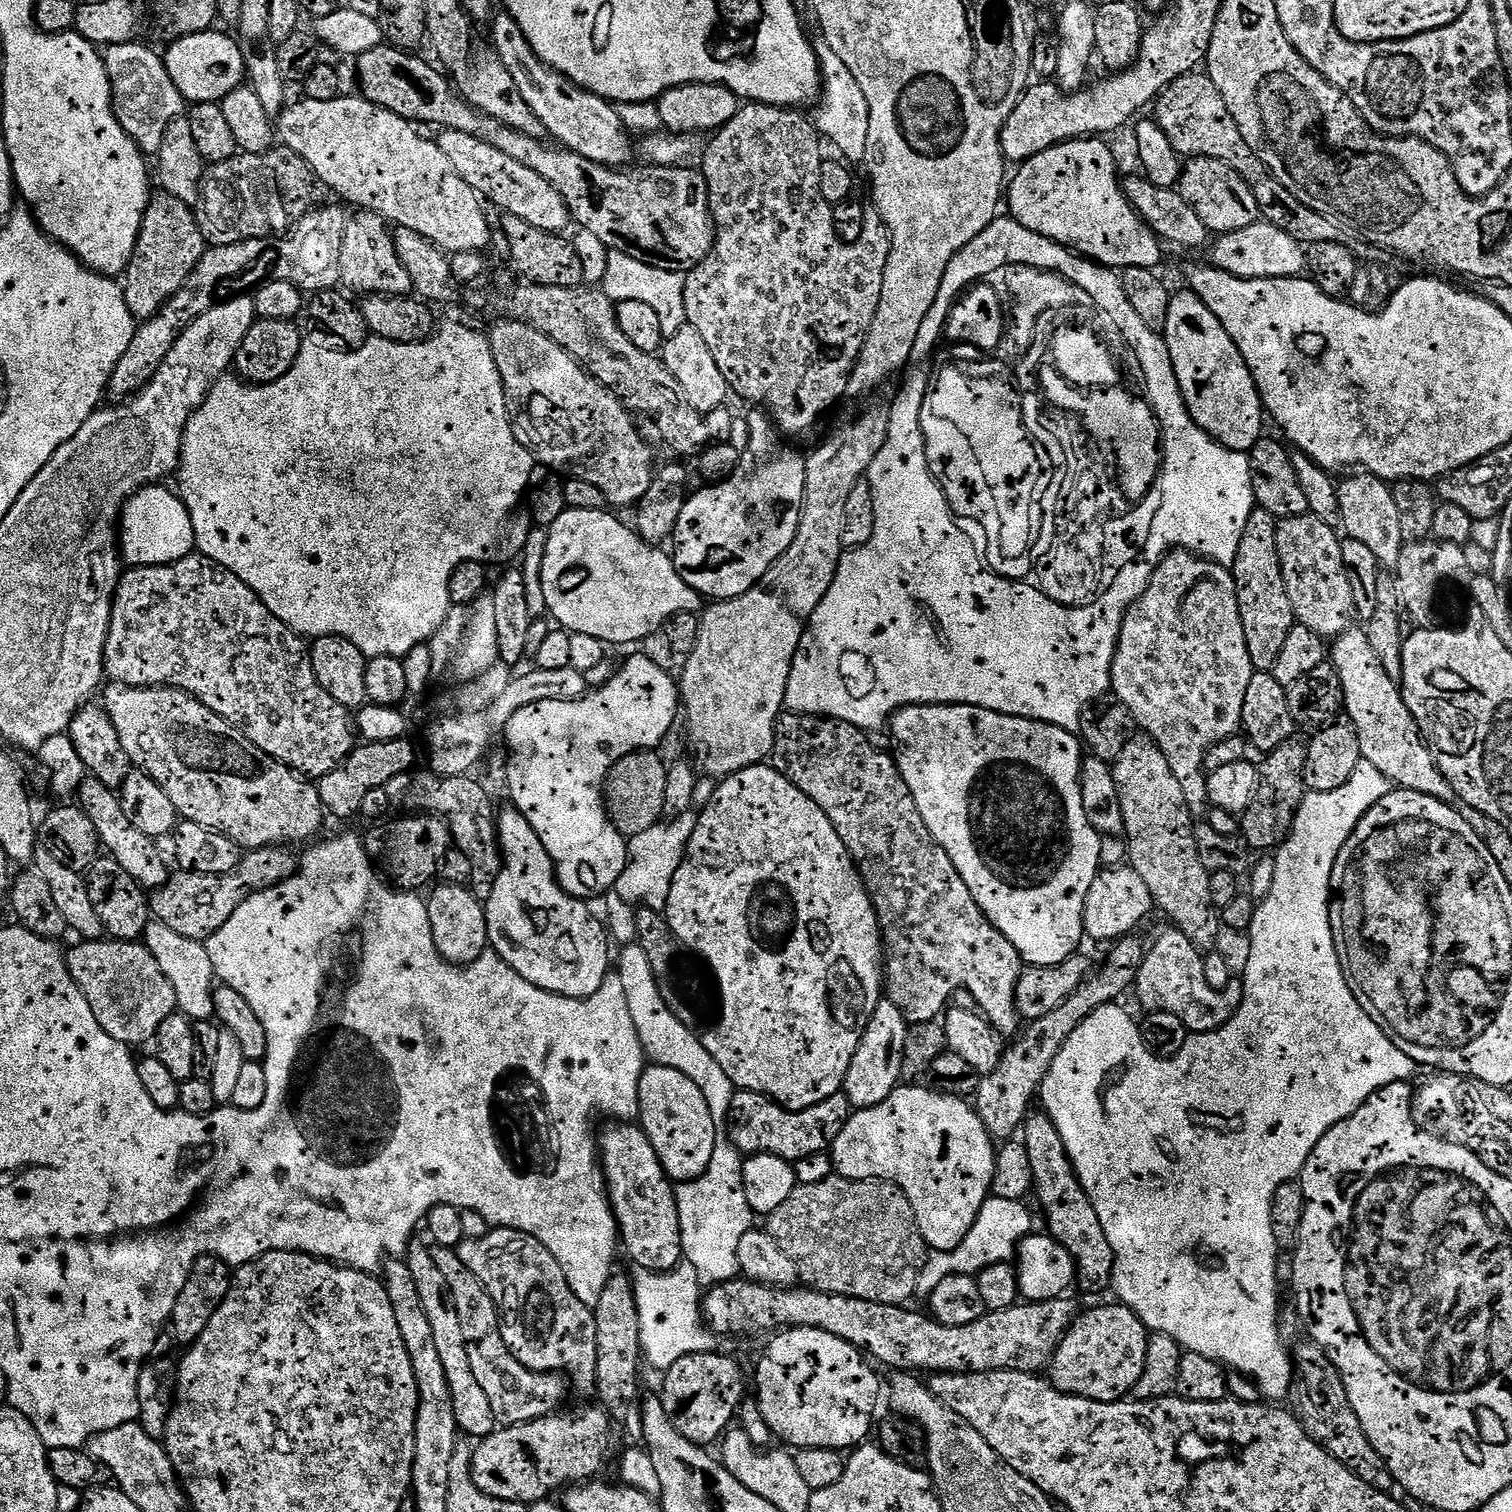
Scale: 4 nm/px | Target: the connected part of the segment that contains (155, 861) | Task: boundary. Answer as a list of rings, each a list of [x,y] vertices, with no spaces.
[[[85,775],[80,783],[78,799],[78,806],[86,818],[94,822],[94,830],[100,836],[107,855],[116,860],[118,866],[122,866],[122,870],[126,870],[126,874],[130,874],[130,878],[134,878],[134,882],[138,882],[141,888],[155,890],[163,886],[169,878],[170,869],[160,857],[160,848],[156,845],[159,843],[153,837],[142,834],[142,830],[134,830],[130,818],[126,818],[126,810],[122,810],[120,797],[113,788],[106,786],[106,782],[98,782],[98,778]]]

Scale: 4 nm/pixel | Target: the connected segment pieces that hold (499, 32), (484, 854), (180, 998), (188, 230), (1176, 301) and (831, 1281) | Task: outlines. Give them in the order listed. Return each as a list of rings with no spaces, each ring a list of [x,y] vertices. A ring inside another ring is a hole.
[[[493,15],[491,24],[491,47],[502,58],[502,66],[510,70],[518,90],[522,90],[522,98],[526,98],[538,122],[542,122],[545,133],[557,145],[570,149],[574,154],[582,154],[582,158],[590,158],[590,162],[598,162],[607,168],[624,168],[633,163],[634,140],[632,144],[632,136],[622,119],[618,118],[615,104],[580,88],[573,80],[566,79],[558,70],[542,62],[542,58],[534,54],[530,42],[526,42],[522,26],[518,26],[512,16]]]
[[[413,770],[406,774],[398,774],[398,778],[390,778],[387,790],[391,807],[396,810],[419,810],[424,814],[446,818],[455,847],[461,848],[466,858],[470,858],[470,891],[482,902],[487,902],[490,890],[494,890],[494,882],[498,882],[498,874],[502,867],[497,809],[492,809],[492,800],[488,797],[487,790],[478,781],[472,780],[471,775],[440,776],[431,770],[420,771]]]
[[[149,922],[146,926],[142,937],[142,943],[148,947],[150,954],[154,954],[154,958],[158,958],[158,966],[162,966],[162,974],[166,974],[166,978],[170,978],[170,986],[174,986],[174,994],[176,995],[177,1009],[189,1020],[195,1022],[198,1020],[212,1020],[215,1017],[214,998],[214,973],[213,962],[210,960],[208,947],[199,940],[182,937],[175,930],[170,930],[170,926],[159,922]]]
[[[167,194],[153,195],[142,218],[138,242],[122,273],[124,301],[137,321],[149,320],[190,278],[206,250],[206,241],[196,221],[193,205]]]
[[[1191,290],[1183,291],[1173,295],[1162,333],[1174,362],[1174,374],[1178,374],[1182,398],[1190,416],[1207,436],[1232,452],[1251,453],[1265,435],[1266,413],[1260,392],[1238,346],[1234,346],[1234,338],[1222,330],[1222,322]]]
[[[831,1174],[825,1180],[816,1180],[813,1184],[800,1184],[784,1201],[777,1203],[772,1211],[767,1213],[766,1231],[790,1254],[790,1258],[796,1263],[797,1277],[807,1287],[815,1288],[817,1292],[826,1294],[842,1294],[846,1298],[862,1298],[866,1302],[882,1302],[883,1304],[899,1304],[901,1306],[909,1303],[912,1295],[917,1295],[920,1287],[920,1275],[930,1255],[930,1245],[922,1230],[918,1226],[918,1218],[914,1218],[914,1206],[910,1206],[910,1198],[896,1184],[888,1180],[851,1180],[839,1174]]]

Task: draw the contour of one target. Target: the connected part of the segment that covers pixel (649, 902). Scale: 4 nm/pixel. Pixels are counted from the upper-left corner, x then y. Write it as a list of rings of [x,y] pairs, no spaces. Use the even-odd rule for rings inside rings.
[[[695,811],[686,812],[656,824],[650,830],[644,830],[642,834],[629,837],[627,866],[624,867],[614,889],[624,902],[656,911],[664,910],[669,900],[674,874],[684,861],[685,850],[693,837],[697,818]]]

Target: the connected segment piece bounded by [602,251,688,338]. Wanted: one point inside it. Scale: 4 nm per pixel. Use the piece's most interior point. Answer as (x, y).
(625, 278)

